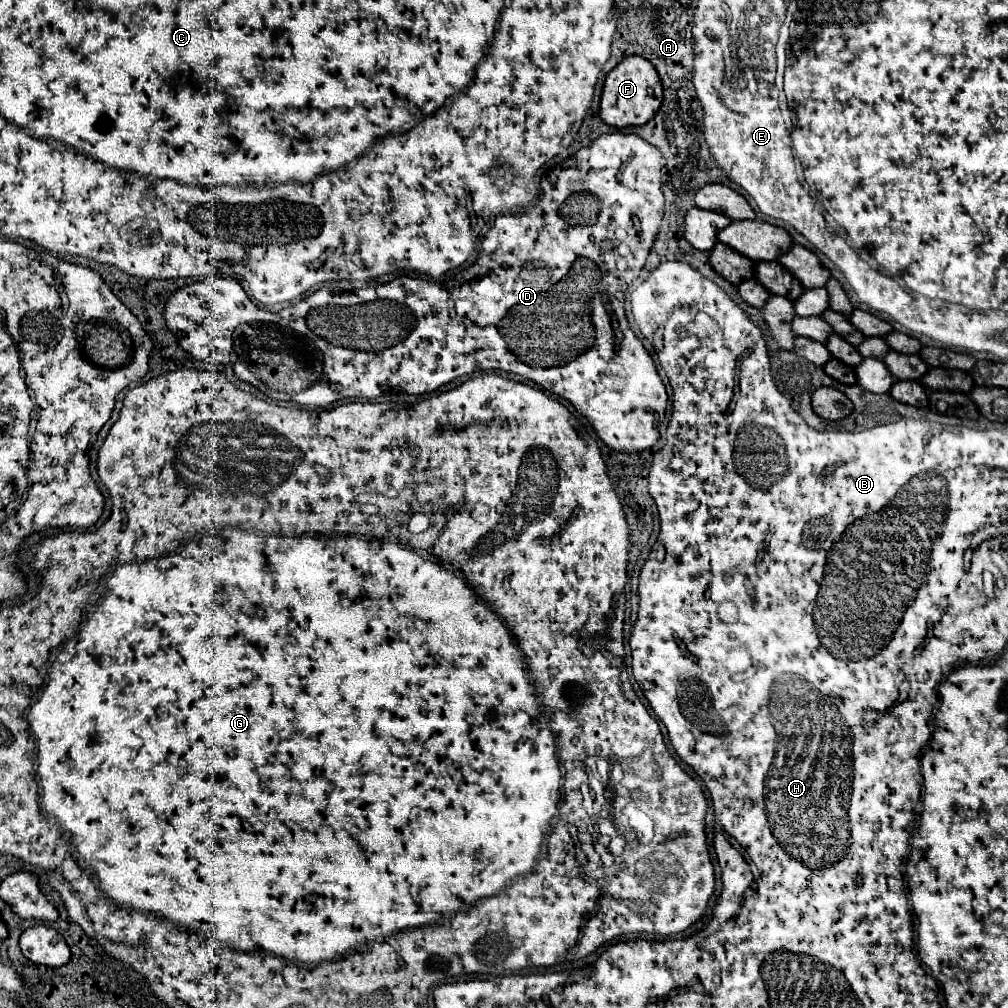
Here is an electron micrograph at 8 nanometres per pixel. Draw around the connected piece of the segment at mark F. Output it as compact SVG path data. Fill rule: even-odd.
M628 56L606 76L602 104L600 104L600 116L606 124L616 126L616 128L640 126L654 118L660 104L662 104L662 82L658 78L656 68L642 56ZM648 88L654 90L652 96L648 94Z

